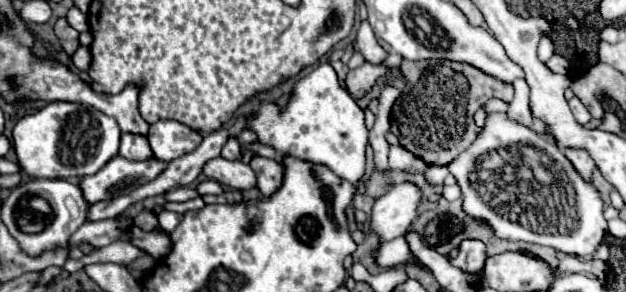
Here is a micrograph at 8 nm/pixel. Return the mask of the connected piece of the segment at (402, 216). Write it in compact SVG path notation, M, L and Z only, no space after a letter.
M404 181L394 185L386 195L378 197L372 207L370 227L382 241L406 235L416 219L422 201L422 191L416 183Z

